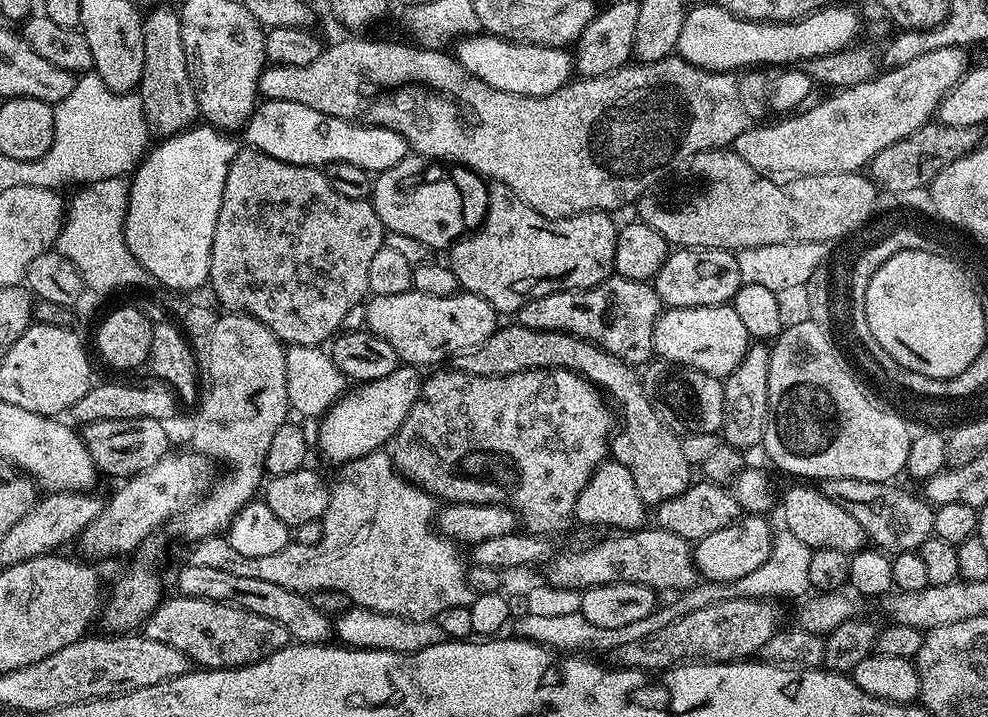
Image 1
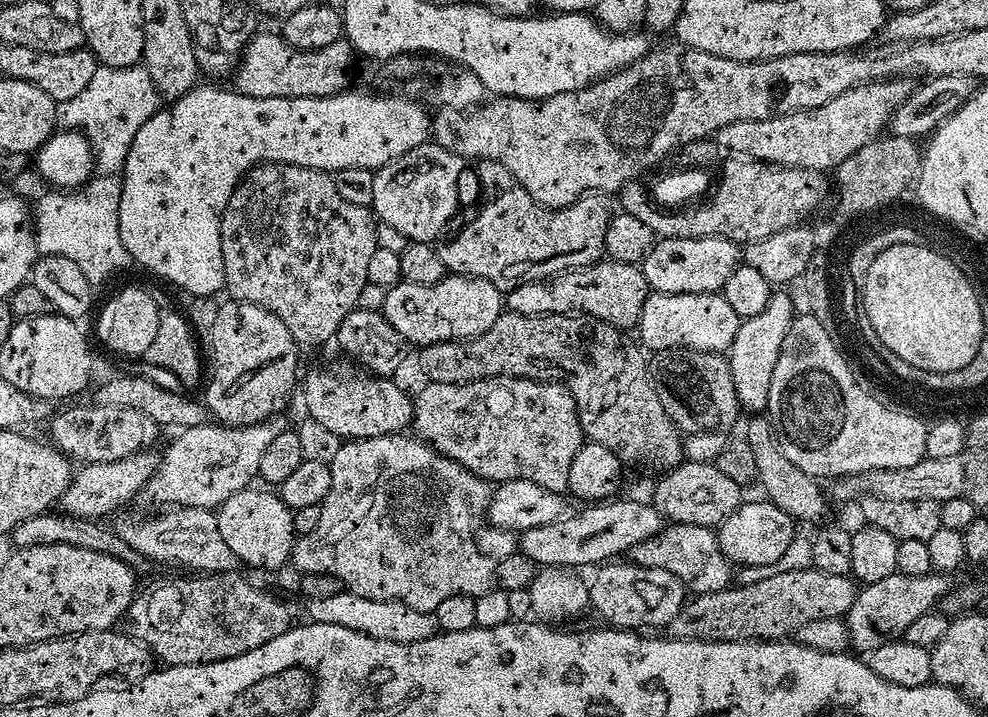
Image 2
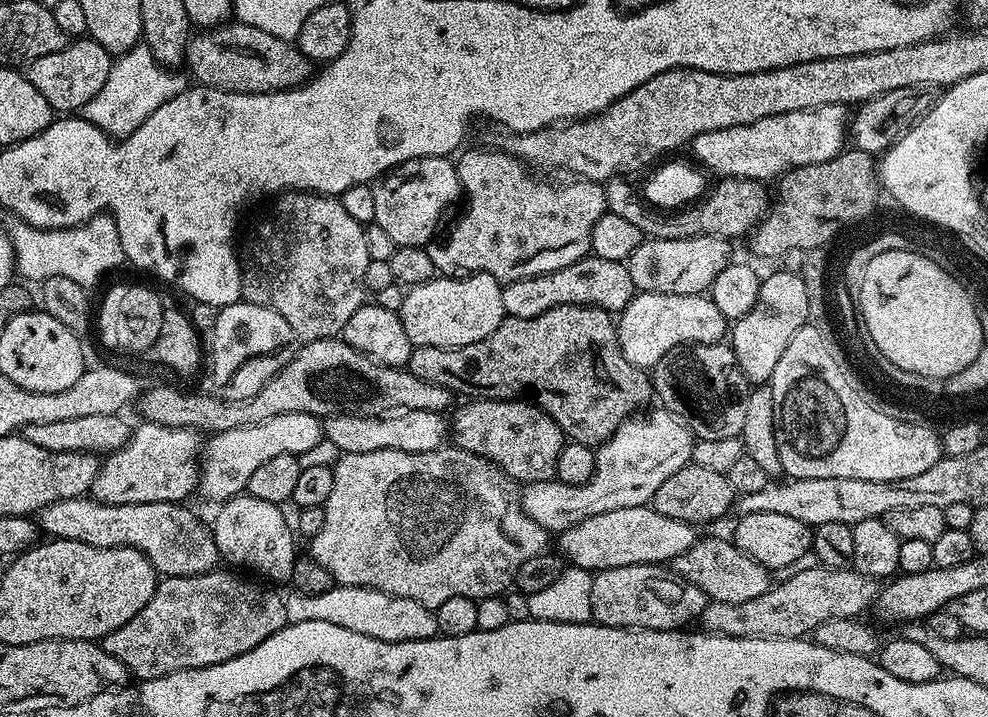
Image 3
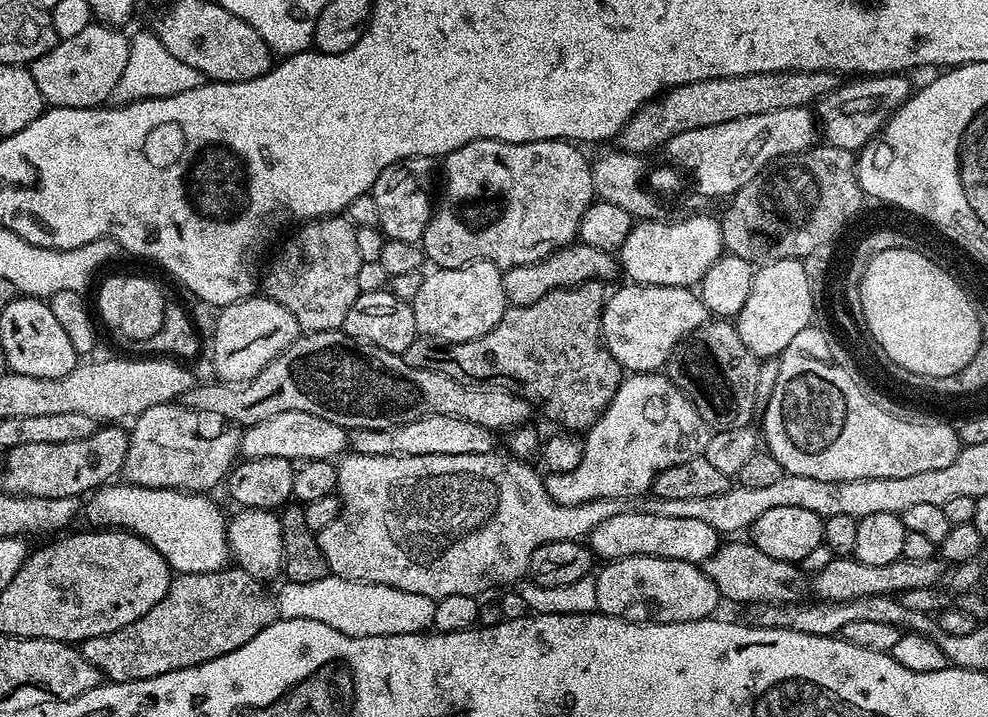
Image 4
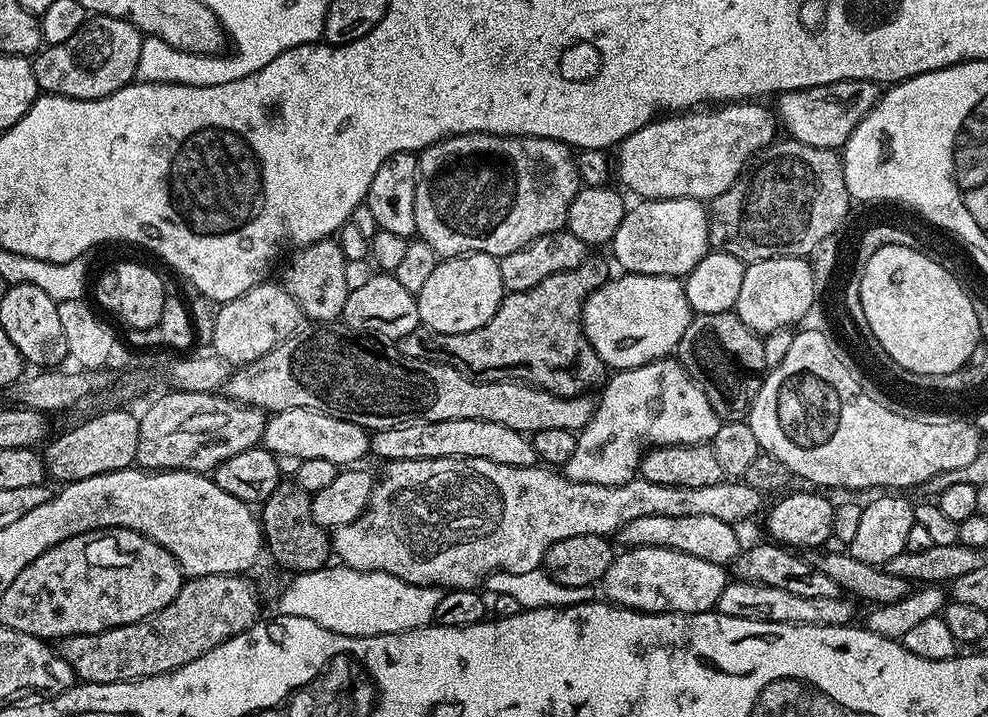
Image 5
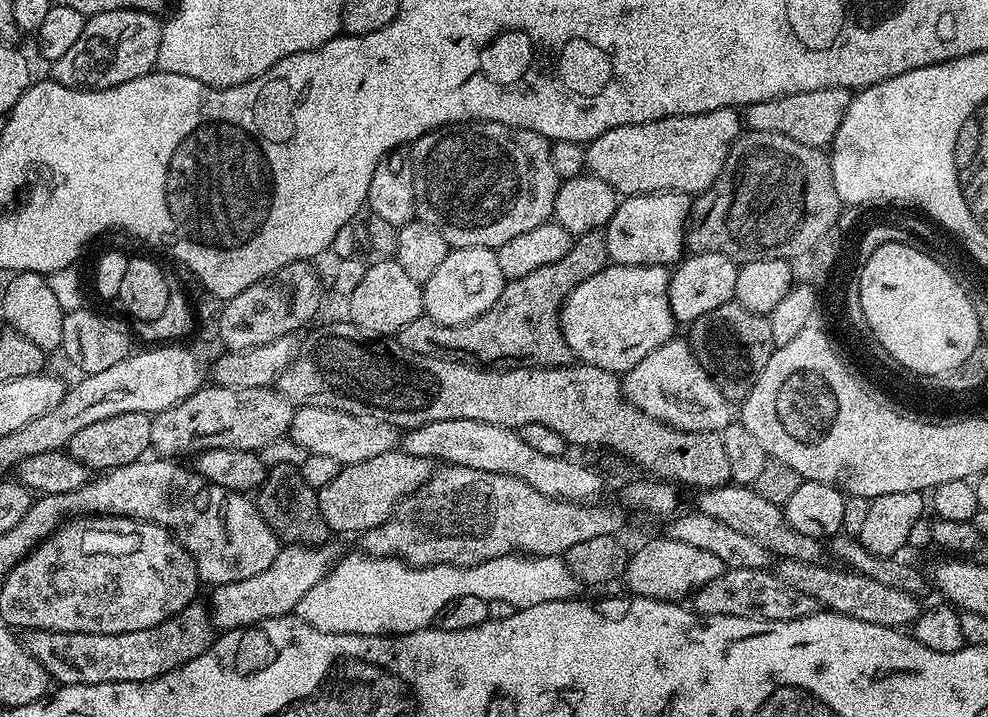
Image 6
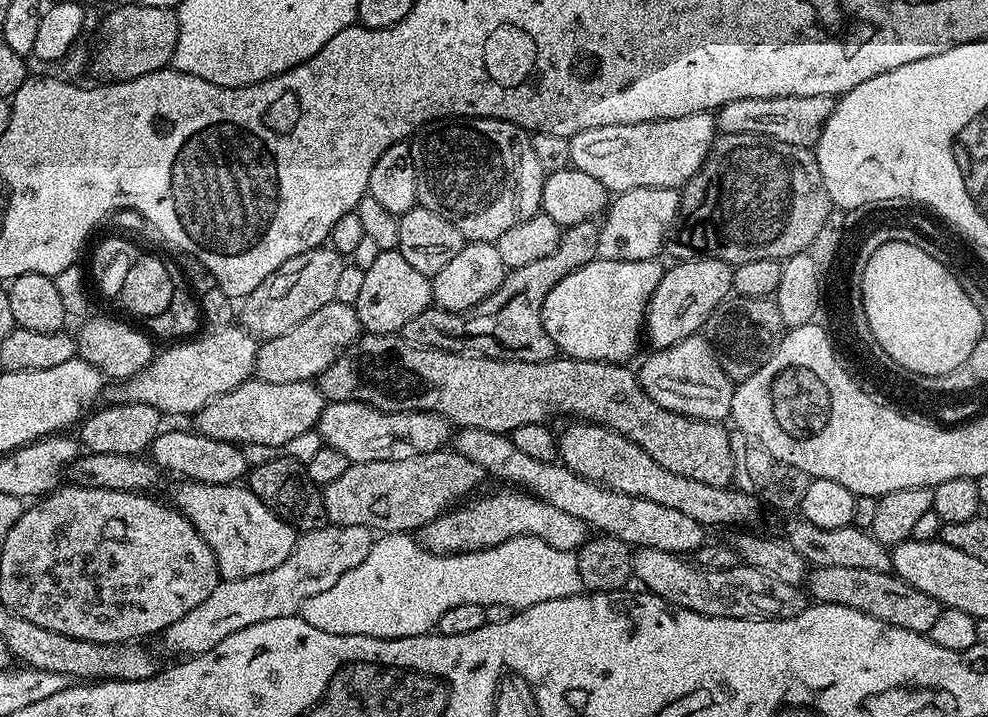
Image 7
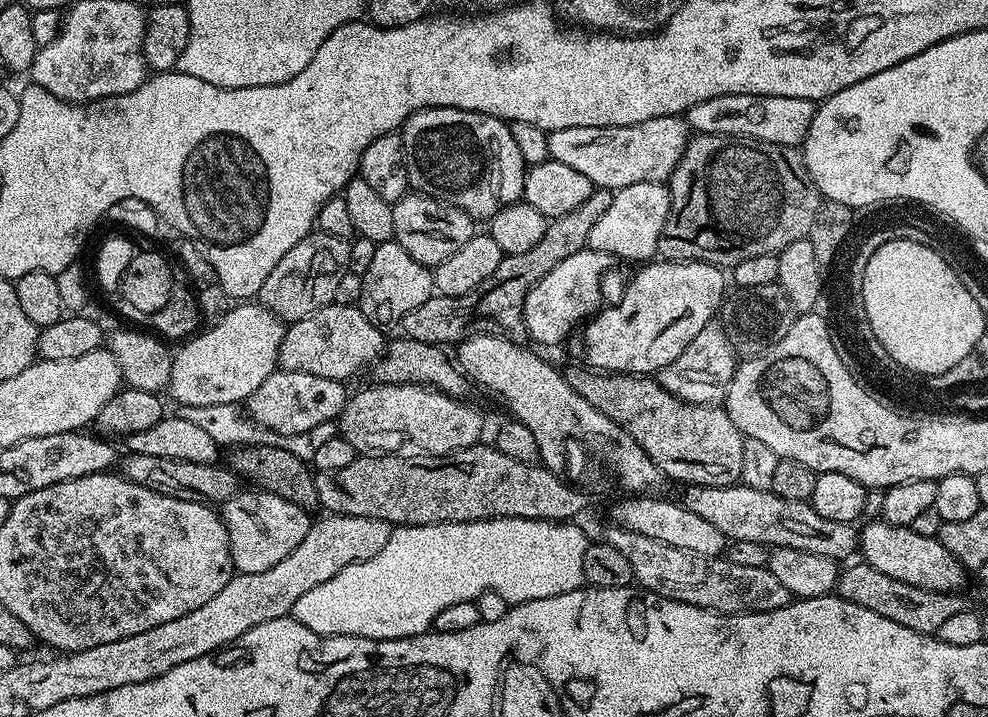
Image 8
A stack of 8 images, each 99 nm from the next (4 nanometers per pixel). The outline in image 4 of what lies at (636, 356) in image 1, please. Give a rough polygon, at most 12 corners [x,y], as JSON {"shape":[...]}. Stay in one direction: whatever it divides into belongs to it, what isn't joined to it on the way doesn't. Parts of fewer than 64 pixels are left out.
{"shape":[[573,242],[533,264],[503,269],[511,307],[556,288],[608,282],[613,253]]}

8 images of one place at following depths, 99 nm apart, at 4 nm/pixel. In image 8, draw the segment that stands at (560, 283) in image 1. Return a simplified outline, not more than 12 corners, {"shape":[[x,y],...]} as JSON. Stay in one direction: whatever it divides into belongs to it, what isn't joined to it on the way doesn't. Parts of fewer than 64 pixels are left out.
{"shape":[[423,108],[408,183],[487,222],[524,194],[507,120]]}

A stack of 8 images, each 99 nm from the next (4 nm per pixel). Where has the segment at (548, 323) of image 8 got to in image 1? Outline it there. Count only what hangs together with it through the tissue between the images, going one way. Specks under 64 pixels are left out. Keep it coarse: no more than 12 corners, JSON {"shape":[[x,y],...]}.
{"shape":[[731,303],[661,311],[653,353],[729,376],[750,337]]}

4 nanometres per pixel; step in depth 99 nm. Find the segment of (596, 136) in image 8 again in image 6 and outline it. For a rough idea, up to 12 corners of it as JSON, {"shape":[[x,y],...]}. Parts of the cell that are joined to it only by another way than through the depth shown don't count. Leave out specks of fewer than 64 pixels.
{"shape":[[735,107],[594,138],[621,197],[699,194],[742,135]]}

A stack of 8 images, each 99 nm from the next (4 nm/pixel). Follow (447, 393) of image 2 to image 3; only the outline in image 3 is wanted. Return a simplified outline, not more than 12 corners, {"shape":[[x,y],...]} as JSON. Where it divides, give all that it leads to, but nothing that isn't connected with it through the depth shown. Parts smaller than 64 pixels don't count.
{"shape":[[476,398],[455,447],[517,482],[551,480],[566,437],[538,405]]}

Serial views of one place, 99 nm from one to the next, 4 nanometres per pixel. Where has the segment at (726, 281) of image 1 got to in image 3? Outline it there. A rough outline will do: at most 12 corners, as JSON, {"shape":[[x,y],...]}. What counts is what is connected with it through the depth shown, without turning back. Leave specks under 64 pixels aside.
{"shape":[[722,236],[645,239],[628,261],[641,292],[711,289]]}

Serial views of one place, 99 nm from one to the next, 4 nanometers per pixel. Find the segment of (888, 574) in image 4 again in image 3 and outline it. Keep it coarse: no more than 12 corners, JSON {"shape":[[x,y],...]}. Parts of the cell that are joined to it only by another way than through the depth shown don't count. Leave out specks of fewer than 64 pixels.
{"shape":[[853,567],[793,571],[746,602],[709,602],[717,636],[799,640],[855,620],[881,585]]}

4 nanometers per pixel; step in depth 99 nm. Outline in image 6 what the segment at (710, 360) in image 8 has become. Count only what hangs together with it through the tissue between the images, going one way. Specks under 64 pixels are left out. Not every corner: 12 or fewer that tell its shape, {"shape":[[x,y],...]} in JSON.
{"shape":[[667,340],[623,373],[638,410],[721,433],[733,405],[691,343]]}

